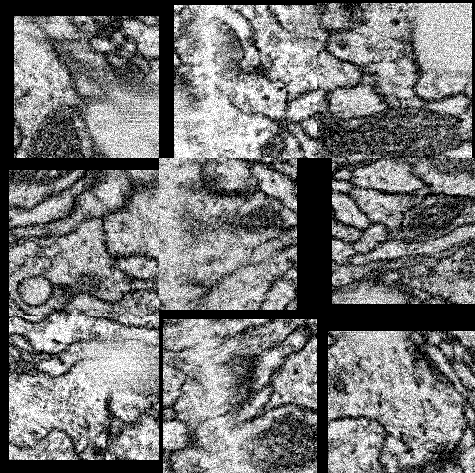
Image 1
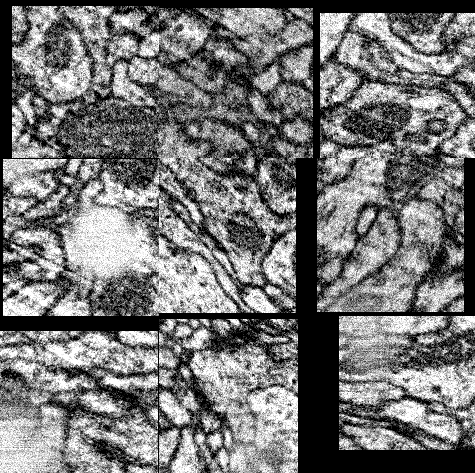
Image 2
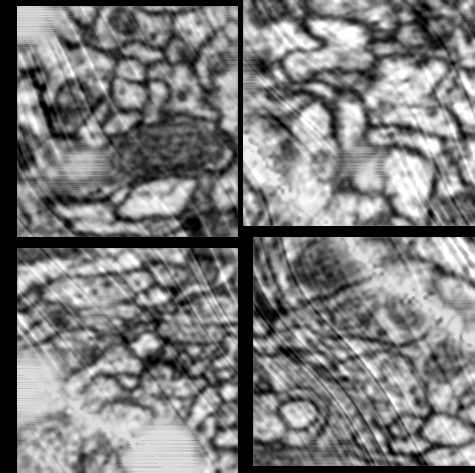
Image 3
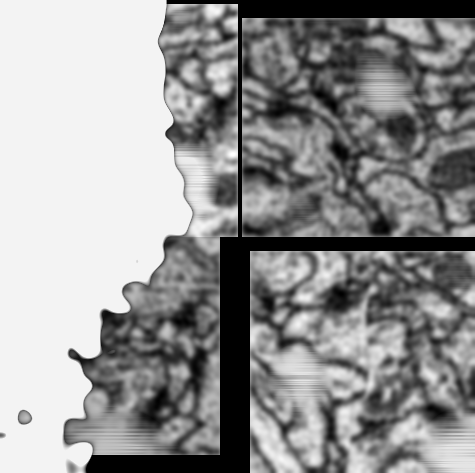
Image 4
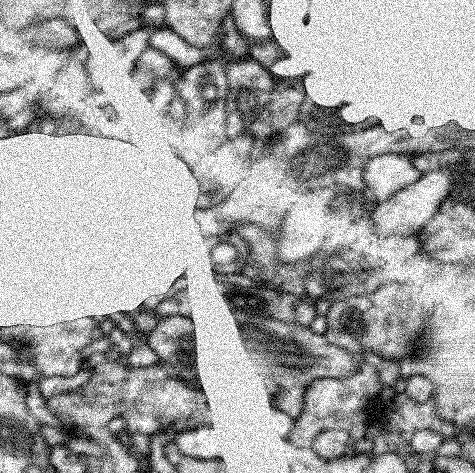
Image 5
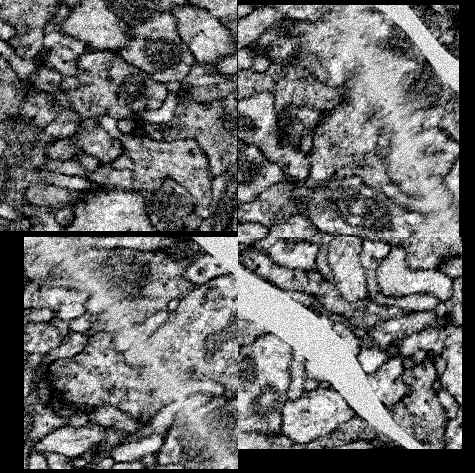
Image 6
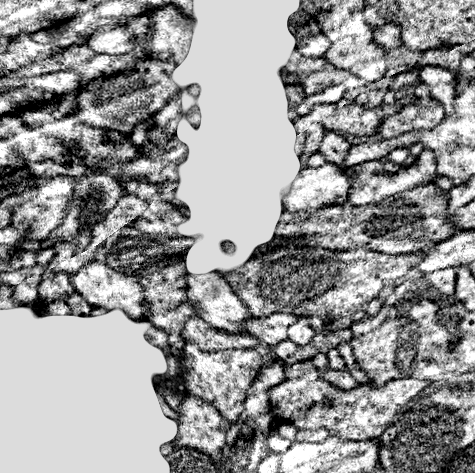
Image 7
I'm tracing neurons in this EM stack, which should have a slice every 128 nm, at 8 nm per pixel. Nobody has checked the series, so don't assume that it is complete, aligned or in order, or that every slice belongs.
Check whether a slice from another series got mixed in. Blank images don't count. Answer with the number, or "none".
none

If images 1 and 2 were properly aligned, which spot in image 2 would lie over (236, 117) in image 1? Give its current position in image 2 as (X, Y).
(390, 262)

